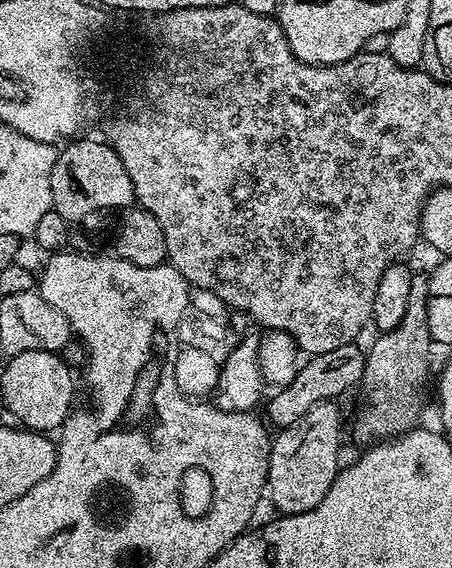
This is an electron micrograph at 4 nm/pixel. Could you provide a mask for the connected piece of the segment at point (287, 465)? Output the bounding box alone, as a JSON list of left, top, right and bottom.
[267,402,341,516]

